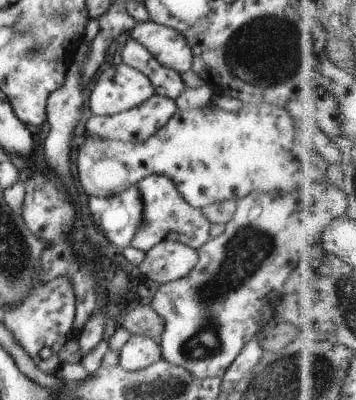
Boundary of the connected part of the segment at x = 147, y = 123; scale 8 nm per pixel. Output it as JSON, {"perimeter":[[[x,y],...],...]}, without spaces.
{"perimeter":[[[155,93],[150,99],[128,111],[108,117],[92,115],[86,122],[84,135],[94,139],[111,139],[139,144],[146,142],[158,129],[162,129],[178,110],[175,99]]]}

